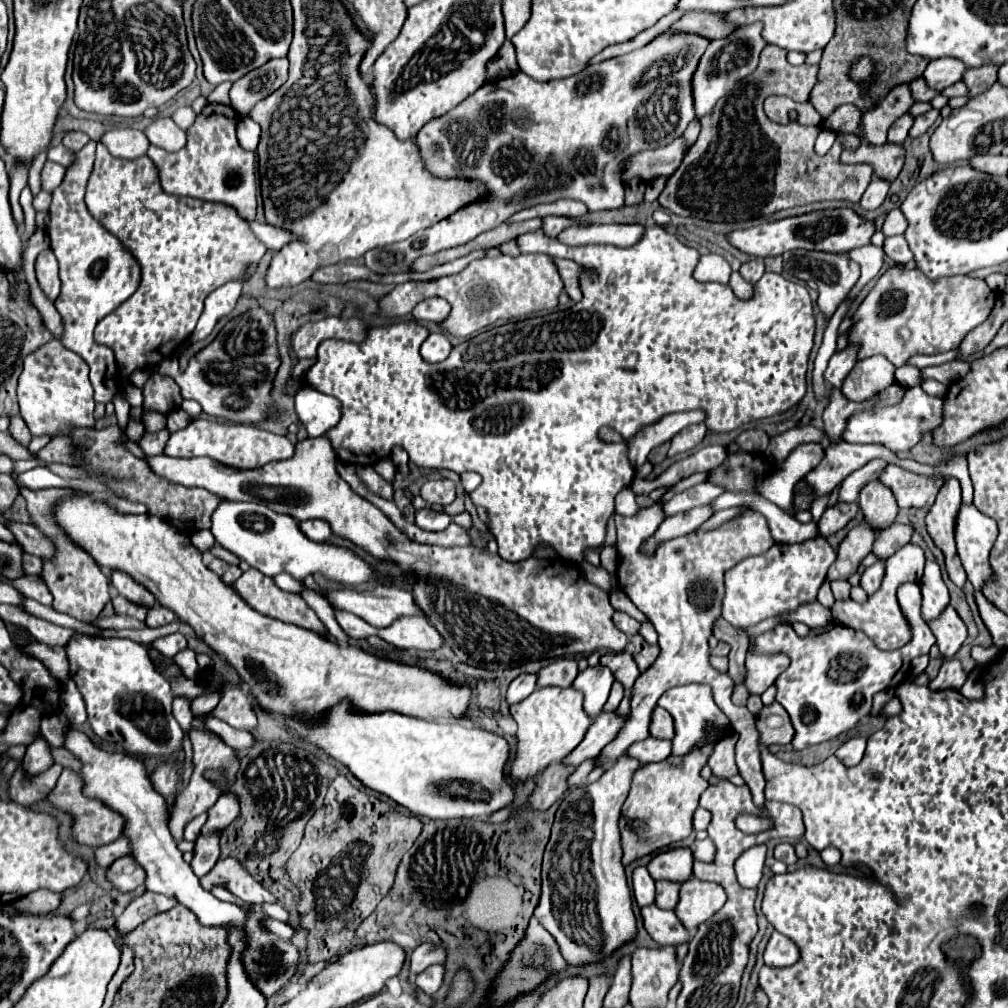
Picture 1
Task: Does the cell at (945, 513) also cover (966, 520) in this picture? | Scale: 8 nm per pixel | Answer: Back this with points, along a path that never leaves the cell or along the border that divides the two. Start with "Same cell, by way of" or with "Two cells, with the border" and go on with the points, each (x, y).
Two cells, with the border (963, 503), (961, 503), (958, 515), (956, 516), (954, 538), (957, 553), (959, 553), (962, 566), (966, 571), (967, 580)

